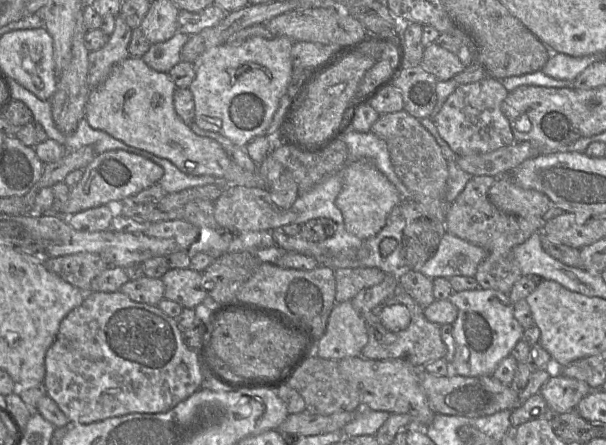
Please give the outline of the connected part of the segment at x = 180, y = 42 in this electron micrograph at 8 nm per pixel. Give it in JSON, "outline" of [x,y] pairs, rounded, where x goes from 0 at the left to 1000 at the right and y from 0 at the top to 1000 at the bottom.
{"outline":[[[292,72],[276,92],[249,99],[246,112],[233,130],[252,157],[277,164],[284,151],[299,139],[299,110],[312,81]]]}

